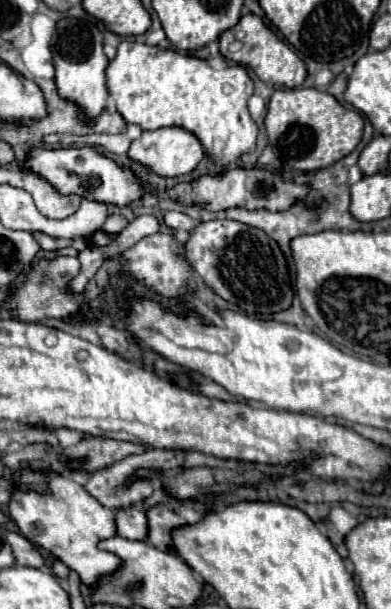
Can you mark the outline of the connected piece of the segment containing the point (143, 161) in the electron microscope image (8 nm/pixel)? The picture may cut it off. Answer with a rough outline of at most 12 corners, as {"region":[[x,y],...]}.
{"region":[[182,127],[144,131],[128,155],[162,177],[190,173],[204,147]]}

